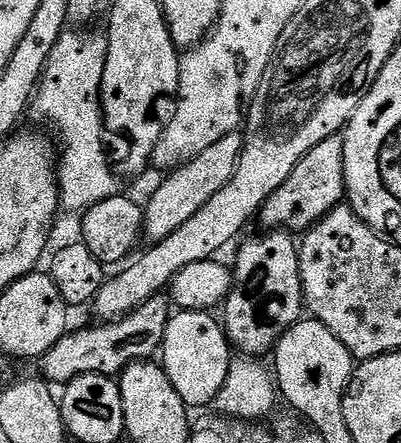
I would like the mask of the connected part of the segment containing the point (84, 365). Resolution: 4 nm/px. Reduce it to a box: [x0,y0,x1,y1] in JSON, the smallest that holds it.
[42,294,172,386]

